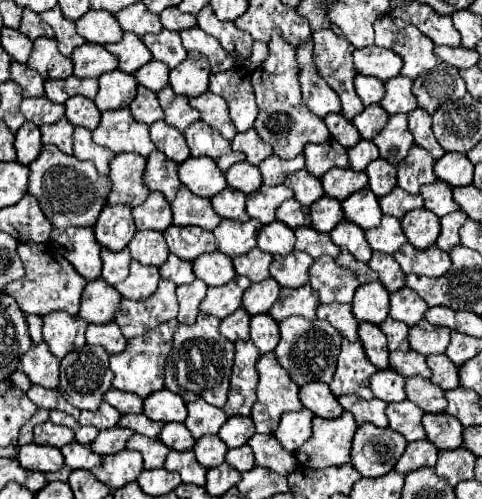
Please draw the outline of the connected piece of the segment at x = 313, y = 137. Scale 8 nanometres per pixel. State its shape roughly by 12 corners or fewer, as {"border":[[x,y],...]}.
{"border":[[272,33],[252,71],[254,129],[282,159],[330,139],[298,85],[296,47]]}

